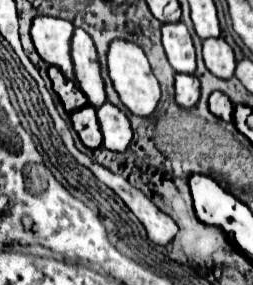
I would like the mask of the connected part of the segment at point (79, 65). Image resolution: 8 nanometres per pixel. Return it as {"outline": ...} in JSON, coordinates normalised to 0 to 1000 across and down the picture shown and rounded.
{"outline":[[[296,98],[281,140],[281,196],[312,309],[336,323],[368,379],[399,379],[423,358],[415,288],[399,274],[399,232],[383,175],[368,161],[368,133],[328,98]]]}

